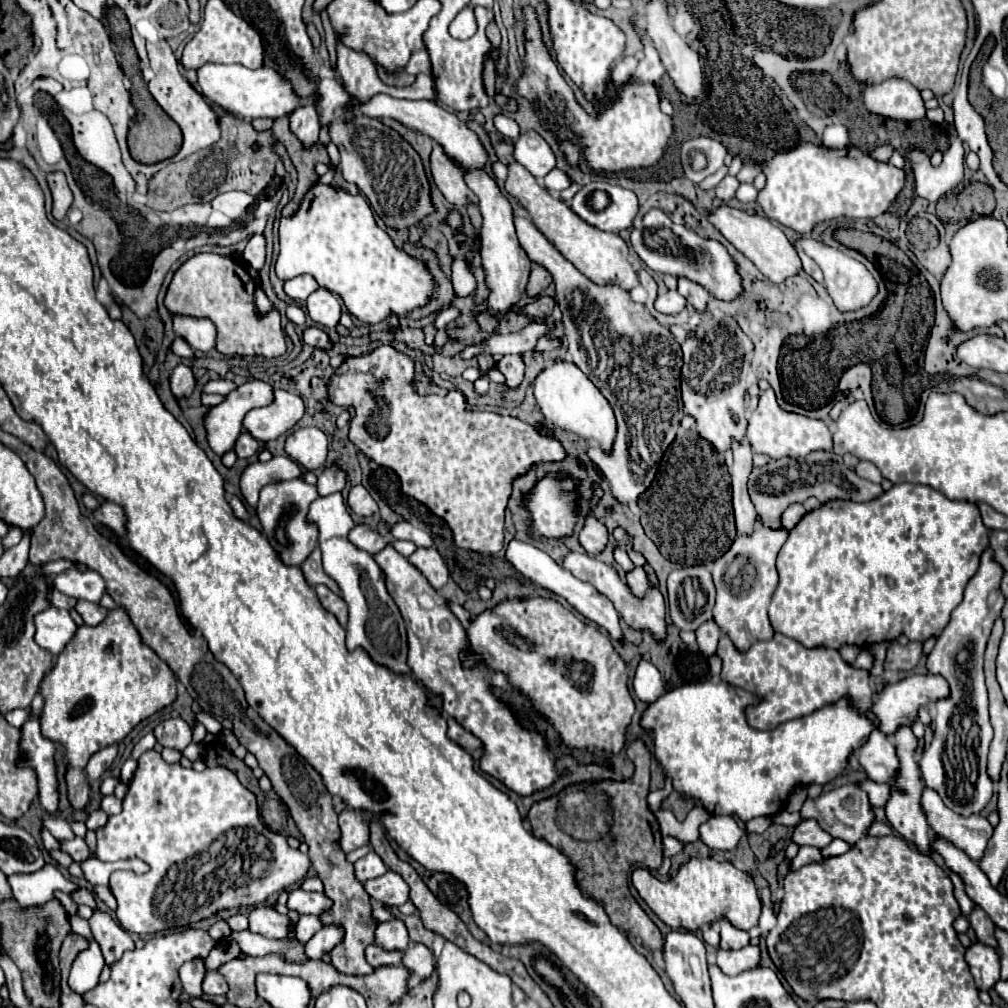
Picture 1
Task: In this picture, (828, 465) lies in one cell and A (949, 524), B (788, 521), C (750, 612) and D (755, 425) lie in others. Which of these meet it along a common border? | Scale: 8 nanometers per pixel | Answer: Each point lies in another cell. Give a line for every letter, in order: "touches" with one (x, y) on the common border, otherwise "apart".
A: touches (854, 501)
B: touches (784, 510)
C: touches (770, 527)
D: touches (800, 456)

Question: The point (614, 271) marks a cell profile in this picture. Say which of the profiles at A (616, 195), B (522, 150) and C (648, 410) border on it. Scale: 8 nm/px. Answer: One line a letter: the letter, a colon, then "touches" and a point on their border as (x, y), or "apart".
A: touches (590, 223)
B: touches (529, 171)
C: touches (570, 260)

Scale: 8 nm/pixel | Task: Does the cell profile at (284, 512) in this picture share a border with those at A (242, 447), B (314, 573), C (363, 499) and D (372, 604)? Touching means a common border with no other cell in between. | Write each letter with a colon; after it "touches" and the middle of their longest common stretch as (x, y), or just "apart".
A: apart
B: touches (308, 555)
C: apart
D: touches (311, 523)

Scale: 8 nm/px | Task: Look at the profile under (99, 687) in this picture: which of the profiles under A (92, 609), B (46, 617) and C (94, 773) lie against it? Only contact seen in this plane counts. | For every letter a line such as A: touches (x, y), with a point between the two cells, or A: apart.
A: touches (99, 623)
B: touches (68, 642)
C: touches (92, 755)

